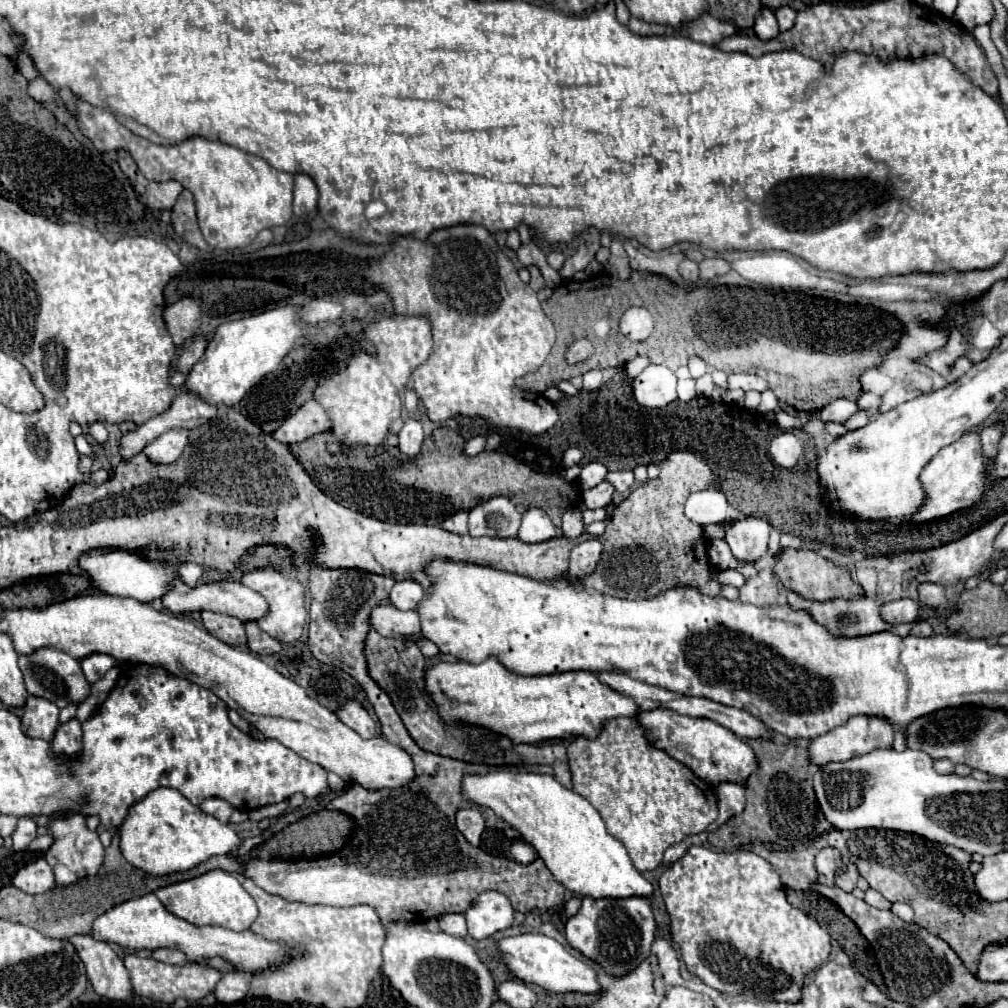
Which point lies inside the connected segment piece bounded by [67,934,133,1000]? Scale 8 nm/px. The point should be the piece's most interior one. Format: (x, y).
(105, 969)

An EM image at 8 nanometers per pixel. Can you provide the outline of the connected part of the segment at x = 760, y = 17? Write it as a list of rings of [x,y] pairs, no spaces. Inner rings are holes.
[[[761,8],[761,12],[757,14],[755,18],[755,34],[761,38],[761,40],[771,40],[779,34],[779,26],[777,26],[777,20],[775,20],[775,14],[771,8]]]

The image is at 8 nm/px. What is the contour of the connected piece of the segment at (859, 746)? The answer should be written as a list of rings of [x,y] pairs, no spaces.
[[[853,716],[845,724],[829,730],[827,734],[811,740],[809,754],[811,762],[825,766],[827,762],[841,762],[859,754],[867,754],[875,748],[891,748],[893,744],[893,724],[881,716]]]

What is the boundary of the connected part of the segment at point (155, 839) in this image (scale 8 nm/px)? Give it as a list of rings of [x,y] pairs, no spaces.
[[[155,788],[145,798],[131,804],[119,826],[119,838],[119,846],[127,862],[155,876],[191,870],[209,856],[229,854],[239,846],[239,842],[243,842],[229,824],[221,824],[213,816],[201,812],[199,806],[191,804],[173,788]]]

